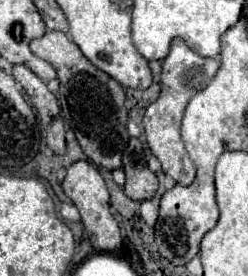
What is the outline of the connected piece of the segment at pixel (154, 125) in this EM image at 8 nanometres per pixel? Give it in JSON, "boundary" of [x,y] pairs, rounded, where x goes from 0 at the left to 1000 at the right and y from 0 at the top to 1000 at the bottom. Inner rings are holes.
{"boundary":[[[702,141],[653,243],[653,337],[589,395],[589,417],[581,417],[581,475],[589,475],[589,511],[605,525],[613,562],[629,562],[637,583],[653,591],[653,620],[726,670],[766,670],[782,656],[782,591],[766,583],[742,540],[742,518],[726,504],[726,438],[742,424],[742,395],[774,359],[774,344],[790,344],[790,330],[823,322],[855,293],[879,243],[887,243],[879,214],[806,207],[734,141]]]}

